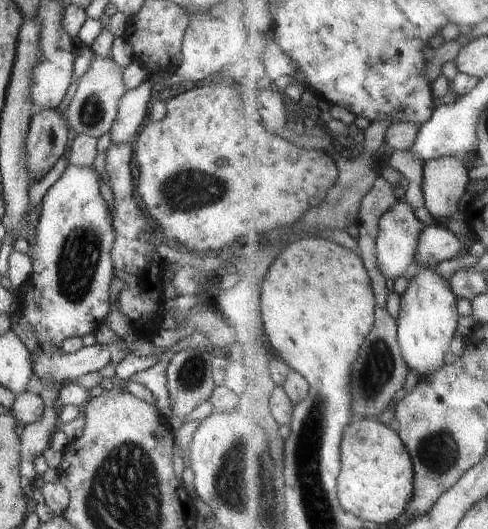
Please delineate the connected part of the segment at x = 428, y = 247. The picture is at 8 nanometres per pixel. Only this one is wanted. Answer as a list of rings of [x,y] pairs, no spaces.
[[[444,225],[429,226],[420,238],[418,257],[419,268],[434,268],[439,264],[456,258],[466,248],[466,239],[460,240]]]

